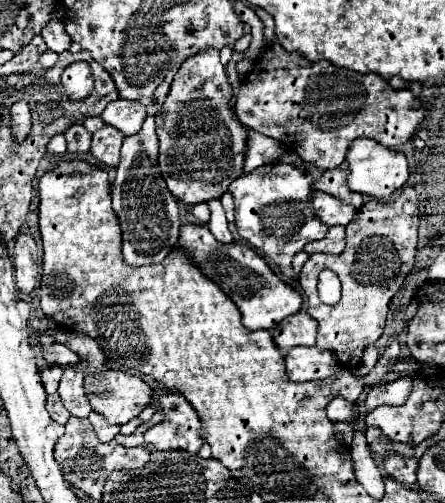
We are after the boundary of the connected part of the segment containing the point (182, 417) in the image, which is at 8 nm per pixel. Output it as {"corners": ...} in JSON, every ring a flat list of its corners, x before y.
{"corners":[[164,393,158,403,164,413,164,421,144,433,146,445,152,445,158,451,182,449,198,453,204,439,200,435,200,419,196,411,180,393]]}

